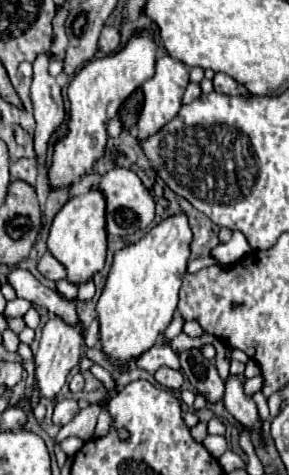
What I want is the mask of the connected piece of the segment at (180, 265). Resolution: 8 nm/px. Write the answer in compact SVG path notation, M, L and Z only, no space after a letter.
M174 215L158 223L138 243L128 245L114 255L106 287L96 303L100 319L100 347L112 365L120 367L134 363L134 357L146 353L146 349L150 349L170 325L182 277L186 275L190 241L192 231L186 215Z

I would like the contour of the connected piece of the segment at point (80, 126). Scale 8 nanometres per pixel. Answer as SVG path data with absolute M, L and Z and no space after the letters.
M148 33L134 35L128 45L118 51L116 55L102 57L90 61L70 83L68 87L68 129L66 133L54 143L52 165L48 169L48 183L50 189L68 189L76 185L82 175L86 175L92 165L102 157L106 151L106 125L112 117L116 117L122 103L136 91L144 81L154 75L154 55L156 43Z

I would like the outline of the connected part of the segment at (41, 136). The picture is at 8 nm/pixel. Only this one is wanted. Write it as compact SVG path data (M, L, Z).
M40 55L34 61L34 79L32 79L32 103L36 117L36 133L34 133L34 149L44 159L46 145L50 135L60 127L66 117L64 101L60 85L48 73L48 55Z

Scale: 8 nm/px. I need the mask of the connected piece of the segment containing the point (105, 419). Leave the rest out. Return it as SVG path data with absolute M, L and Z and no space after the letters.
M102 409L100 411L100 415L98 415L98 425L96 425L96 437L104 437L108 431L110 431L110 427L112 427L112 415L106 411L106 409Z

